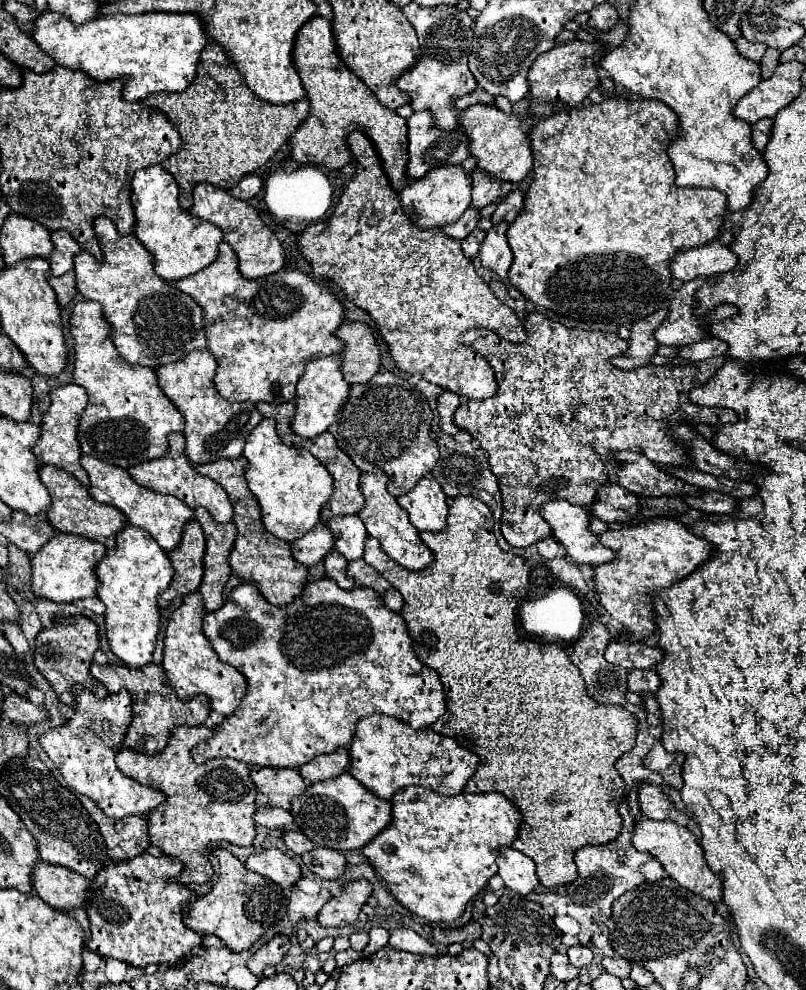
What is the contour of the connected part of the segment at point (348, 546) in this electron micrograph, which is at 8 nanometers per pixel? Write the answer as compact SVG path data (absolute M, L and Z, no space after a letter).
M341 515L329 521L329 529L335 537L335 551L341 553L347 561L355 561L363 557L365 541L369 537L363 521L357 515Z

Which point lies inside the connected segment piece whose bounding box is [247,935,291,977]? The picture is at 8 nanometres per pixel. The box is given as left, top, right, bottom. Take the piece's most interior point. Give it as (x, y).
(271, 954)

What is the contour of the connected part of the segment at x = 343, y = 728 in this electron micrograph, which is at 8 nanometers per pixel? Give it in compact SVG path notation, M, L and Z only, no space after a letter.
M319 579L319 581L311 581L307 585L303 597L295 599L291 605L275 607L261 595L257 583L241 583L239 587L235 587L231 591L229 599L225 601L225 605L221 609L217 609L213 613L205 613L203 633L209 637L209 641L211 641L213 649L217 651L217 655L221 657L221 661L233 665L235 669L239 669L245 675L247 695L243 697L239 709L231 717L227 717L221 727L215 727L215 737L213 739L193 747L191 757L193 757L193 761L197 765L205 763L207 759L215 759L215 757L231 757L231 759L245 761L249 765L259 765L259 767L299 769L301 765L309 763L311 759L315 759L321 753L333 753L339 747L347 747L351 743L351 739L355 737L355 727L347 727L347 725L357 725L357 721L363 719L365 715L373 715L373 713L395 715L397 719L409 723L413 729L427 729L429 725L433 725L445 713L445 693L443 693L443 685L439 681L437 671L423 665L417 659L417 655L413 653L413 643L411 643L409 633L407 633L407 625L403 623L403 617L399 613L393 613L391 609L387 609L385 603L381 601L381 595L377 595L377 591L367 589L367 587L355 587L351 591L343 591L337 583L333 583L333 579Z

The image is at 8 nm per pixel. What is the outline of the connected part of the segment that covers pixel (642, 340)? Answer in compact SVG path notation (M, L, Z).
M655 311L653 315L649 315L649 319L641 319L637 323L631 325L631 339L629 339L629 349L627 353L619 355L617 359L611 359L613 365L621 367L621 369L637 369L643 367L647 363L651 363L651 359L657 355L657 339L653 335L653 331L665 321L667 311Z

